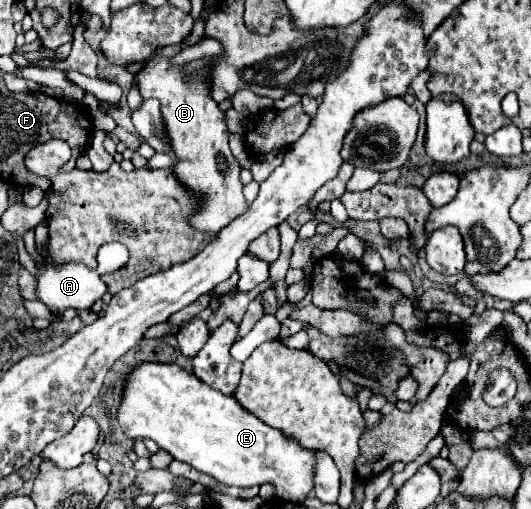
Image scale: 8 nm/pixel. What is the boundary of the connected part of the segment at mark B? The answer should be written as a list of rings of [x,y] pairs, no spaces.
[[[156,58],[136,76],[142,98],[160,100],[162,126],[166,130],[166,142],[176,156],[172,172],[180,184],[198,200],[196,212],[188,218],[198,232],[218,232],[240,216],[248,202],[242,194],[240,166],[228,148],[228,128],[224,124],[224,112],[210,96],[208,72],[198,72],[190,82],[184,82],[180,66],[172,66],[166,58]]]

